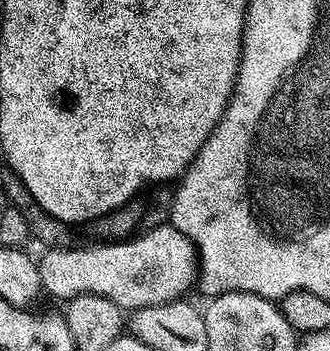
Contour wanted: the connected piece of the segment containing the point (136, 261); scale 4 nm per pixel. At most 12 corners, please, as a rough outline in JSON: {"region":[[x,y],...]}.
{"region":[[169,224],[48,249],[42,289],[132,310],[180,300],[197,250]]}

